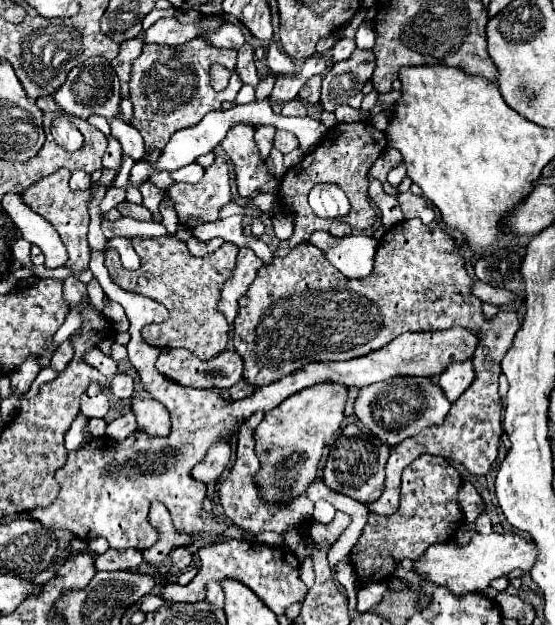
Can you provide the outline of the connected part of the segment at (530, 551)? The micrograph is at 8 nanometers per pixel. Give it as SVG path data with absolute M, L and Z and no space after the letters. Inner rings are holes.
M469 528L469 534L471 542L467 546L457 546L455 542L431 546L423 562L415 562L415 572L427 576L429 582L447 586L449 590L453 590L453 594L467 594L487 588L493 578L507 576L513 570L529 572L535 564L537 544L531 538L525 538L521 534L497 534L497 532L479 534L473 528Z

